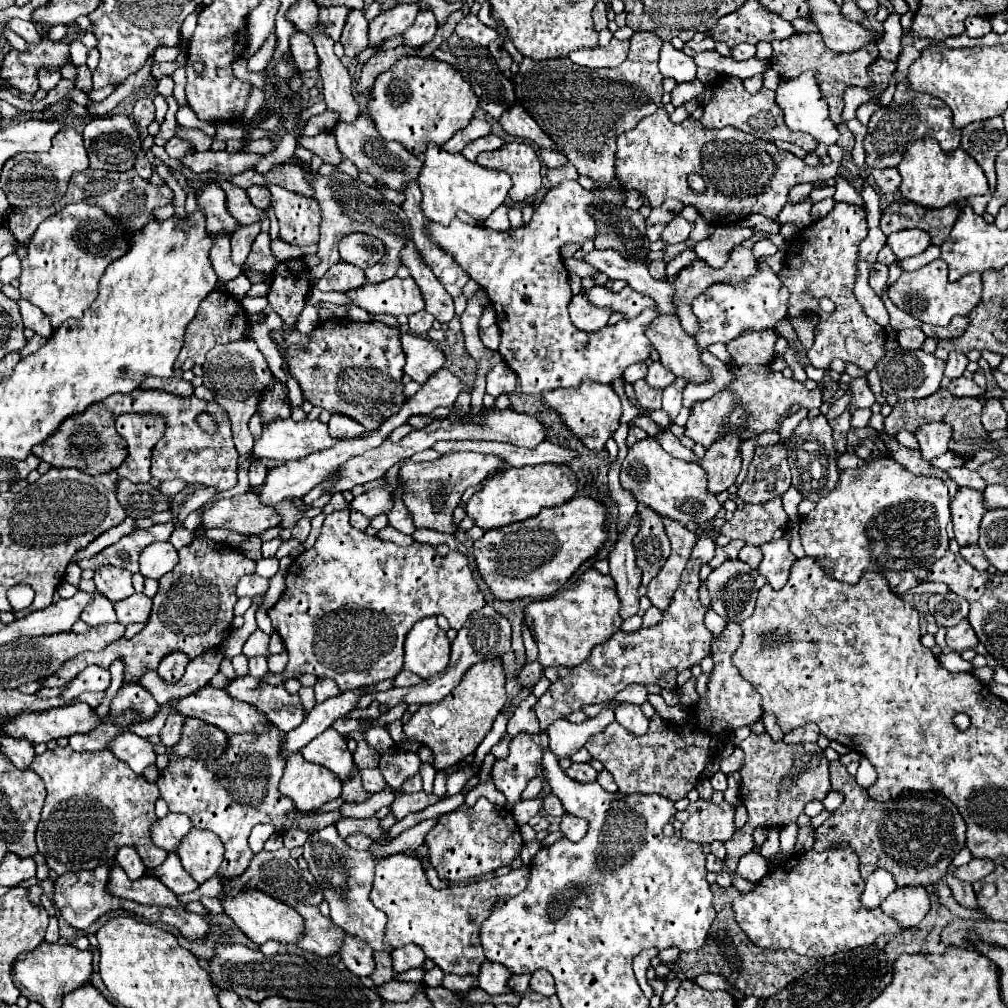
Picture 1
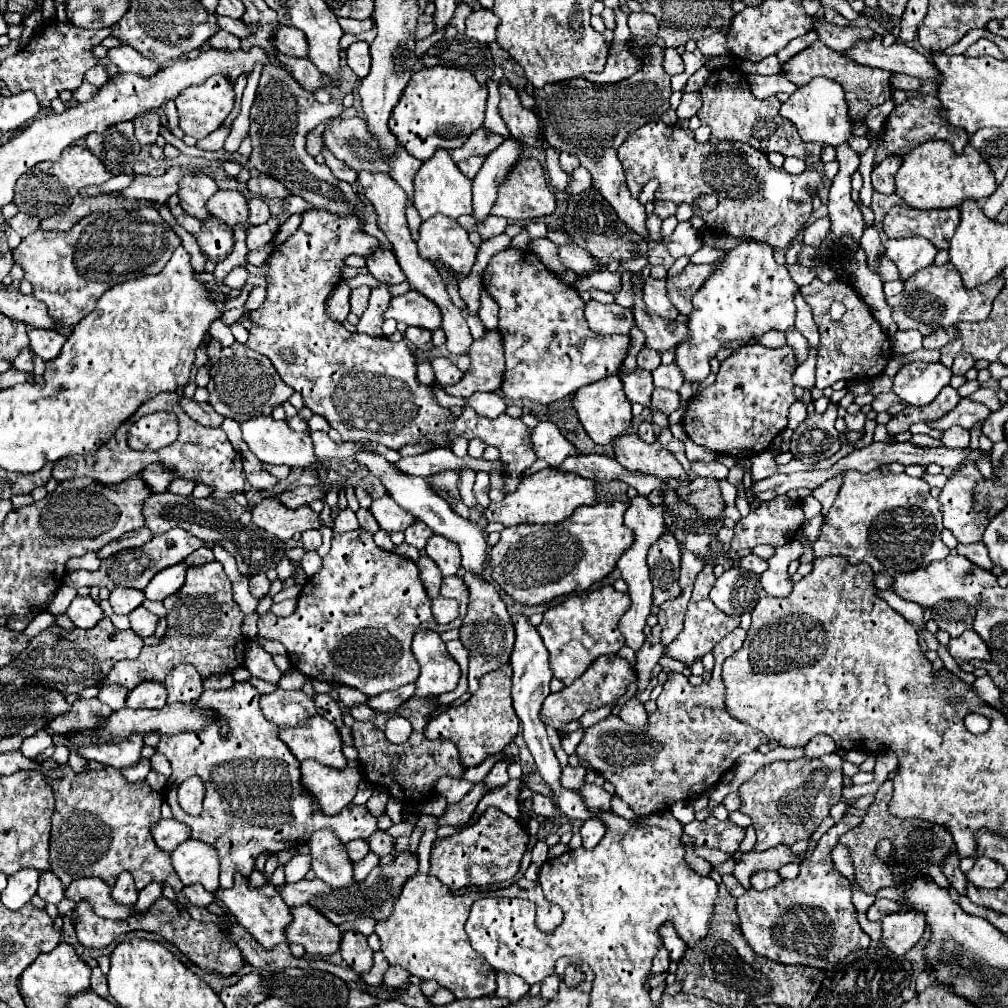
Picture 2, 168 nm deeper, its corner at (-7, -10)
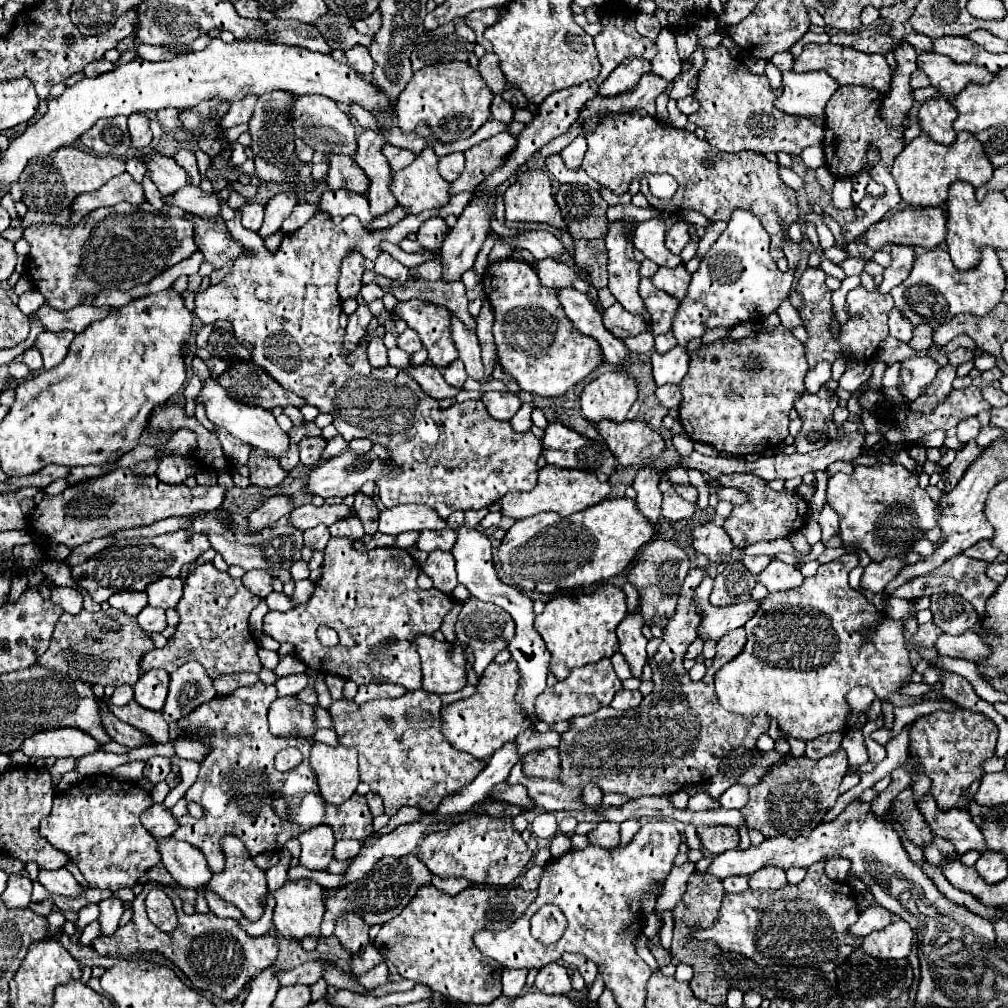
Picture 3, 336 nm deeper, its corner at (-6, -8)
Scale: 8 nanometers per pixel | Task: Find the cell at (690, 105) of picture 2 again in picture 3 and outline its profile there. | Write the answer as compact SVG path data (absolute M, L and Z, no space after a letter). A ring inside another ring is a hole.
M694 95L684 97L684 99L678 99L678 109L680 109L684 115L692 115L692 113L696 113L698 107L700 107L700 103L698 103L698 99L696 99Z

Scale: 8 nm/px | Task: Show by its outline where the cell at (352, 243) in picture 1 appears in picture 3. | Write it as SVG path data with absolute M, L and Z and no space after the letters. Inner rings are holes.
M380 253L380 255L378 255L374 271L380 273L380 275L384 275L384 277L396 279L396 281L406 281L406 279L410 277L408 267L400 265L400 261L396 261L394 257L390 257L388 253Z

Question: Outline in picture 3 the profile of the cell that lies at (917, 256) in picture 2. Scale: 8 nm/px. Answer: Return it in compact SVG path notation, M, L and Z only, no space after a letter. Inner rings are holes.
M890 245L890 253L892 253L892 263L884 271L884 281L878 287L880 293L888 293L892 287L902 283L912 271L912 265L916 261L914 247L910 245Z

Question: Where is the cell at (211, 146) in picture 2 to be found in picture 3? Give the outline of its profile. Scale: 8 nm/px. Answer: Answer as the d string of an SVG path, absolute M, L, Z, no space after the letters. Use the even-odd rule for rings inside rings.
M248 95L242 101L232 103L230 105L230 111L224 115L224 121L220 123L220 127L222 129L230 129L230 127L236 127L236 125L246 123L252 117L252 109L254 109L256 99L258 99L256 95Z

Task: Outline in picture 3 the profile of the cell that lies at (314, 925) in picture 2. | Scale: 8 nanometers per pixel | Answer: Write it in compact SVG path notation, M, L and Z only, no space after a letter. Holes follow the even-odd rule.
M300 879L300 881L286 881L282 889L274 893L276 897L276 909L274 909L274 927L276 931L286 939L304 939L308 935L320 939L320 923L324 917L324 901L320 895L322 887L312 879Z

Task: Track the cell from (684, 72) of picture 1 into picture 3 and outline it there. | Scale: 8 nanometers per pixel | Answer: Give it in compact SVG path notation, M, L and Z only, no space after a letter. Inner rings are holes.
M662 29L662 33L656 39L656 45L658 45L658 53L652 59L652 71L656 75L664 77L666 81L672 81L682 69L682 61L680 61L678 51L676 51L674 33L668 29Z

